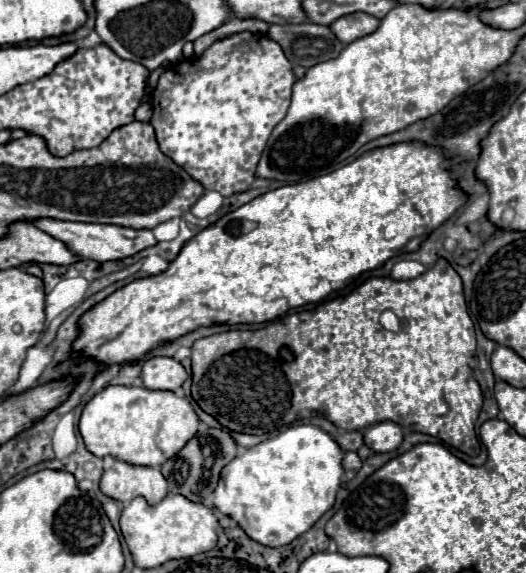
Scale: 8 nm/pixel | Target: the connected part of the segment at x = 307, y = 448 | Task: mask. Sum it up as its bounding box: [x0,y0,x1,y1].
[213,426,343,548]

